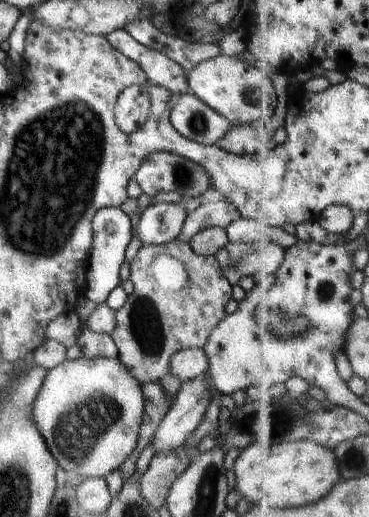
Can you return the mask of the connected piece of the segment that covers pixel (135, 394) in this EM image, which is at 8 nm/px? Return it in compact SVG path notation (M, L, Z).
M83 356L76 360L64 359L64 361L60 362L58 365L48 367L48 373L31 407L31 419L35 422L35 426L39 429L40 435L44 438L50 453L56 458L58 465L60 465L62 469L65 469L69 475L80 475L80 477L85 477L85 479L104 478L108 473L119 470L120 466L127 460L127 457L134 451L137 444L140 424L143 422L143 403L141 385L132 377L131 373L128 373L128 370L120 363L117 357L86 358Z

